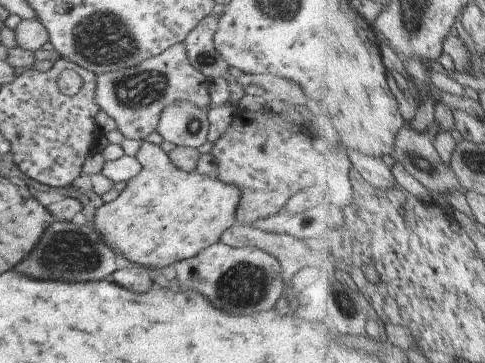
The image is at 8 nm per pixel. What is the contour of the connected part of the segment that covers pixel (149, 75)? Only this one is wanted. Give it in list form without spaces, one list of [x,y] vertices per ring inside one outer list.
[[[179,43],[134,67],[96,75],[94,101],[101,111],[113,118],[116,129],[124,138],[141,141],[156,130],[158,116],[164,106],[185,101],[196,107],[211,109],[213,104],[207,94],[208,85],[208,80],[189,66],[185,47]]]

